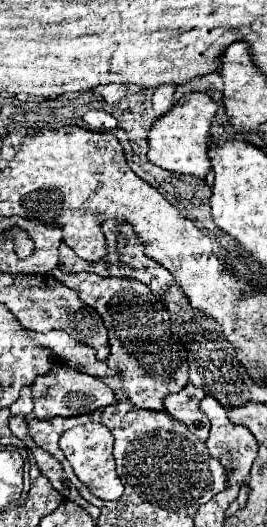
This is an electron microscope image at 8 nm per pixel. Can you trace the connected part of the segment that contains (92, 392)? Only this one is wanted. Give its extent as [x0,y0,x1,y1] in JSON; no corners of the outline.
[32,366,116,420]

